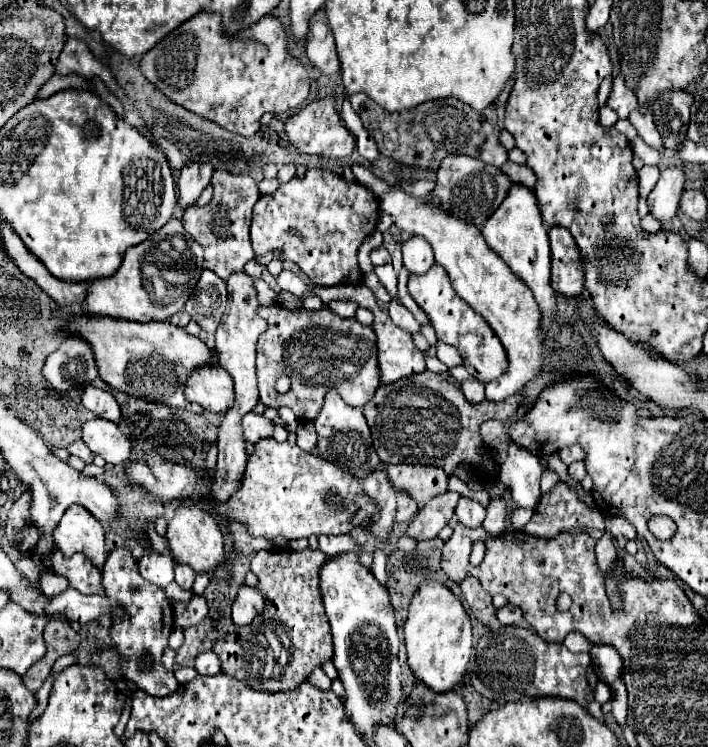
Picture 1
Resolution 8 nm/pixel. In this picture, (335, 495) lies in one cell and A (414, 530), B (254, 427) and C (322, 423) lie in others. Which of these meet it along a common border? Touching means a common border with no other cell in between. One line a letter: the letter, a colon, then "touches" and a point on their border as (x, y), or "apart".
A: apart
B: touches (263, 438)
C: touches (338, 466)

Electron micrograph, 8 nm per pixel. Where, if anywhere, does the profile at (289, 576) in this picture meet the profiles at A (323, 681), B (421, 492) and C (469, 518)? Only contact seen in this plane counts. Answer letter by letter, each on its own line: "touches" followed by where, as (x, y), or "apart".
A: touches (313, 672)
B: apart
C: apart

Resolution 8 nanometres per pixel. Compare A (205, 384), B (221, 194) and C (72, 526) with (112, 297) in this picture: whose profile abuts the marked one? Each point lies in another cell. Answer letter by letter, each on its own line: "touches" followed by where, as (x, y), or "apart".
A: apart
B: touches (194, 240)
C: apart

